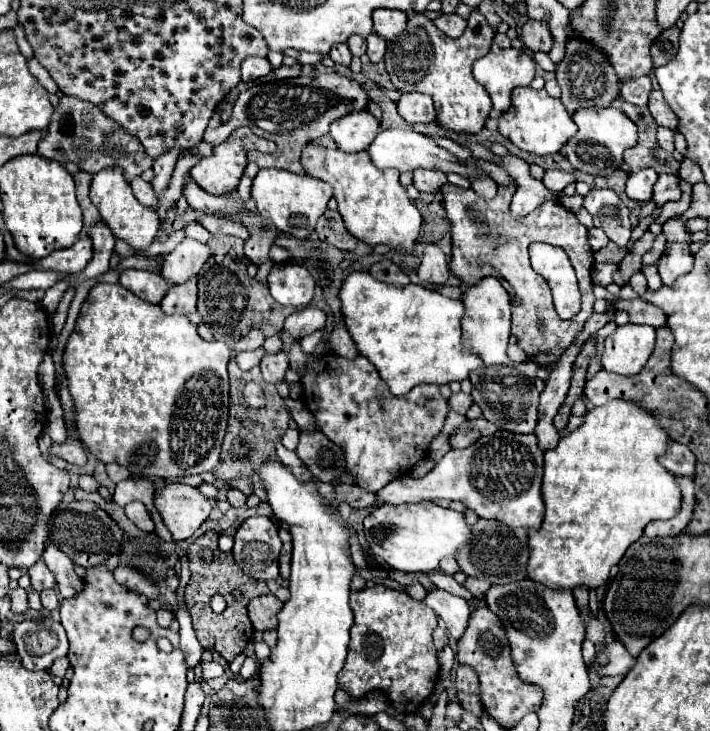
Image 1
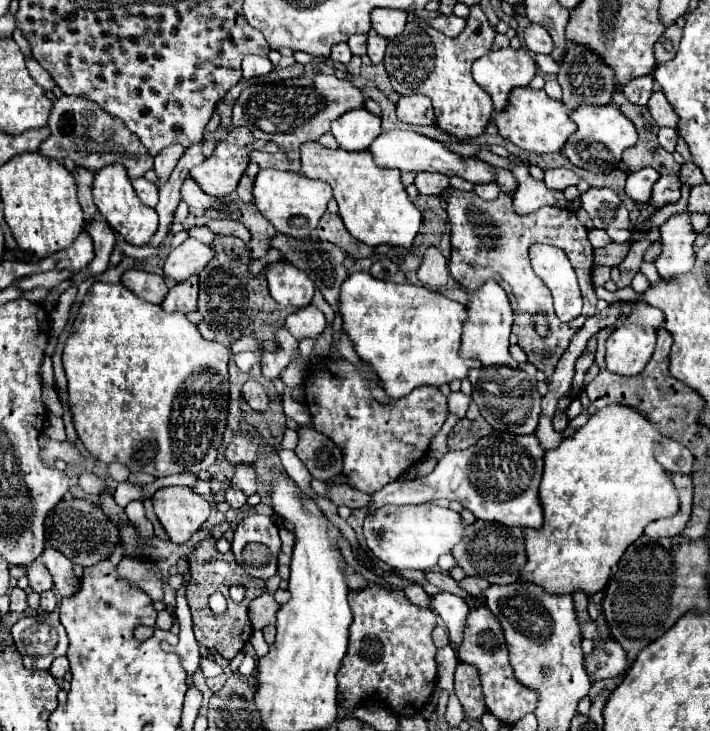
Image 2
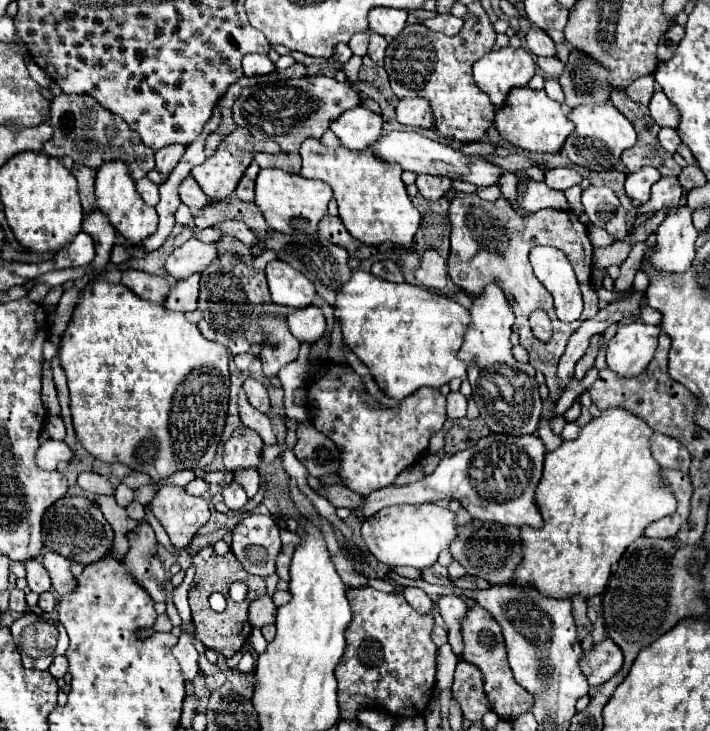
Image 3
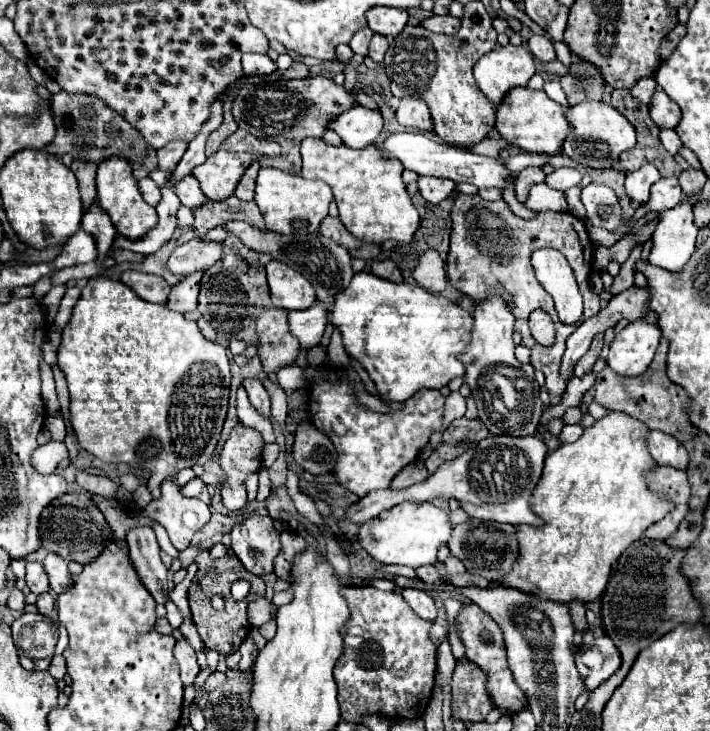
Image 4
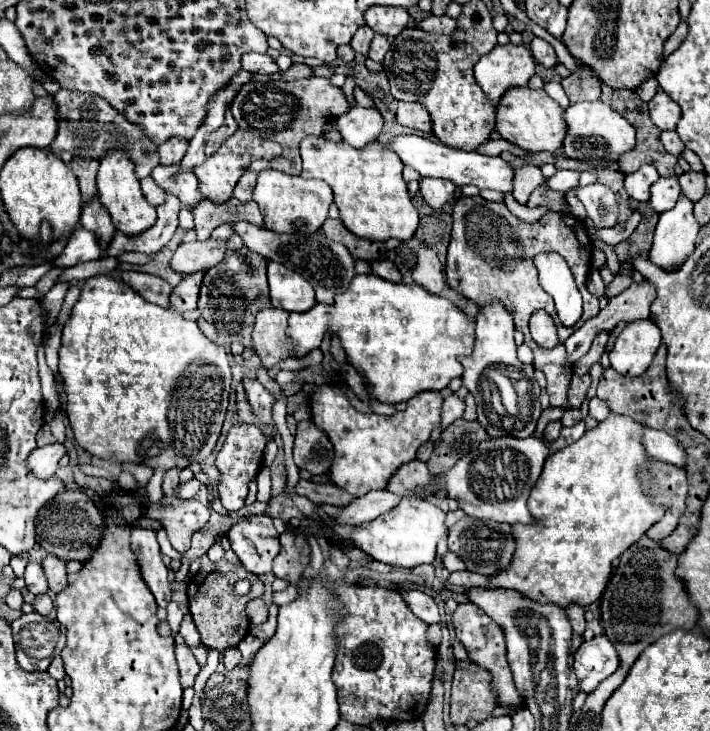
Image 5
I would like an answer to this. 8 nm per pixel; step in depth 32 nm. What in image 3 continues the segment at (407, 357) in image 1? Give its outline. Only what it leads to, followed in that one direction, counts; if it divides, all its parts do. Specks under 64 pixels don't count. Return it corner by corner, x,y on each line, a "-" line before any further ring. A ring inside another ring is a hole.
354,272
350,282
344,284
344,290
340,290
336,304
334,304
334,316
342,326
344,342
348,348
370,368
372,378
382,390
384,382
384,392
386,396
394,400
404,400
406,396
414,394
422,386
430,388
440,388
448,384
452,378
466,378
466,362
458,360
458,350
464,340
464,330
471,322
467,309
458,302
434,294
422,286
412,286
412,284
394,284
388,280
380,280
370,272

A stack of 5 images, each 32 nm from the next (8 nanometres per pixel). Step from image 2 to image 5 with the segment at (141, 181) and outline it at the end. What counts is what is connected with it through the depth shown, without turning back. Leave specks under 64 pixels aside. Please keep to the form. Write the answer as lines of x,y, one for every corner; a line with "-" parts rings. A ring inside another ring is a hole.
152,176
144,178
142,180
142,192
146,196
146,200
152,204
152,206
160,206
166,202
166,192
152,180

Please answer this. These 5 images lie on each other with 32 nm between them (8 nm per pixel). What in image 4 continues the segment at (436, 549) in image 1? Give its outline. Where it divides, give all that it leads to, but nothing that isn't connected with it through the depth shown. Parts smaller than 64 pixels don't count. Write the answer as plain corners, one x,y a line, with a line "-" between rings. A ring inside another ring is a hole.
402,502
382,512
372,522
364,522
358,528
358,542
362,548
382,564
400,564
418,568
424,564
436,564
436,554
442,542
450,538
448,512
434,506
432,502

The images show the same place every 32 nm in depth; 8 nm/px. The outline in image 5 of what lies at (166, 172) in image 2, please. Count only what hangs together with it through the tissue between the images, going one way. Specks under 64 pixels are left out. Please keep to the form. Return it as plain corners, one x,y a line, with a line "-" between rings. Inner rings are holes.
180,136
168,138
168,142
164,142
160,146
160,164
168,166
168,164
180,162
184,158
186,150
188,150
188,140
186,138
180,138

